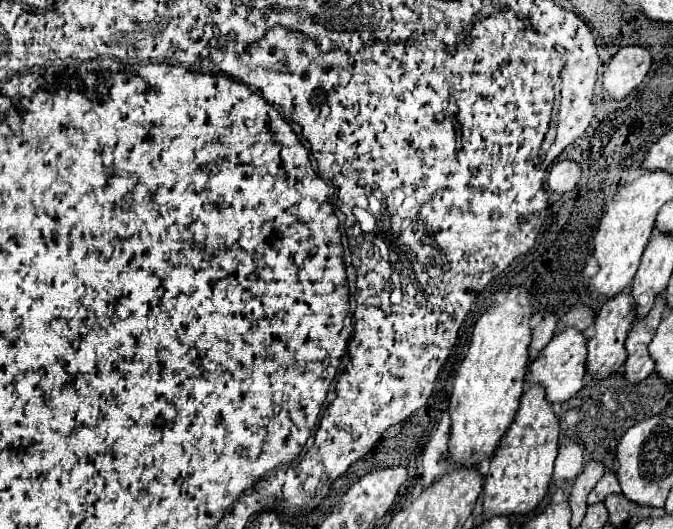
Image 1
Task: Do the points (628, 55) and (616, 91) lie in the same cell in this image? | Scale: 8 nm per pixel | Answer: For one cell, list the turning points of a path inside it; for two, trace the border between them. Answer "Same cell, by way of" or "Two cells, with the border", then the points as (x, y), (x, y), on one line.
Same cell, by way of (619, 70)

